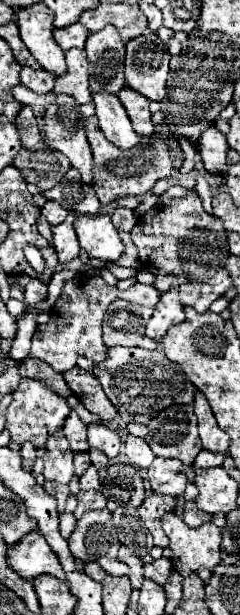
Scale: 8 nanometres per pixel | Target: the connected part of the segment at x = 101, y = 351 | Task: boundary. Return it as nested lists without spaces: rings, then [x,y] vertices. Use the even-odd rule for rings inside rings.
[[[80,272],[74,278],[64,282],[60,298],[50,310],[50,322],[36,328],[32,336],[30,356],[50,364],[56,372],[72,370],[76,366],[78,356],[84,356],[94,364],[104,362],[108,358],[108,346],[102,340],[102,316],[110,306],[110,302],[114,302],[116,298],[128,300],[132,304],[156,306],[160,300],[160,292],[154,286],[146,286],[146,284],[134,284],[128,290],[118,290],[118,286],[106,284],[100,276],[88,276]]]

